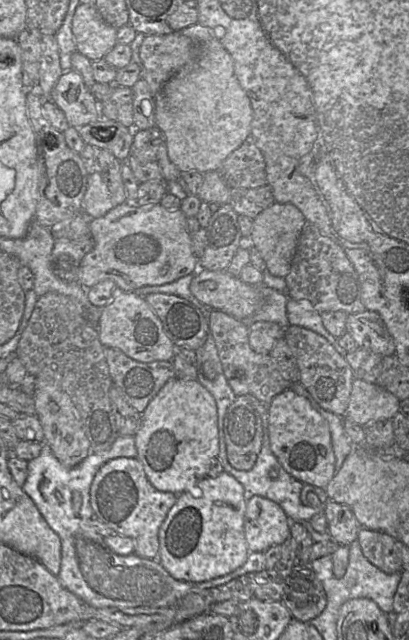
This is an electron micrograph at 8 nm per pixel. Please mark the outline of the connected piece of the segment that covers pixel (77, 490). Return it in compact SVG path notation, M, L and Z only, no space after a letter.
M117 436L113 444L107 450L99 453L90 452L89 455L74 468L64 467L55 457L49 444L46 442L42 442L42 448L39 456L31 461L28 461L27 480L21 488L33 500L47 524L54 532L56 532L61 540L61 564L60 572L57 577L64 588L94 608L158 609L175 606L177 602L190 593L193 588L213 588L224 585L247 573L258 572L258 570L256 570L259 567L258 559L264 559L263 570L266 569L266 557L264 556L263 558L263 552L250 552L244 565L234 572L207 582L189 583L173 578L157 559L142 558L134 553L122 556L112 552L107 547L104 537L98 534L92 526L94 512L90 505L90 487L94 476L100 467L107 461L119 457L137 457L134 436Z

